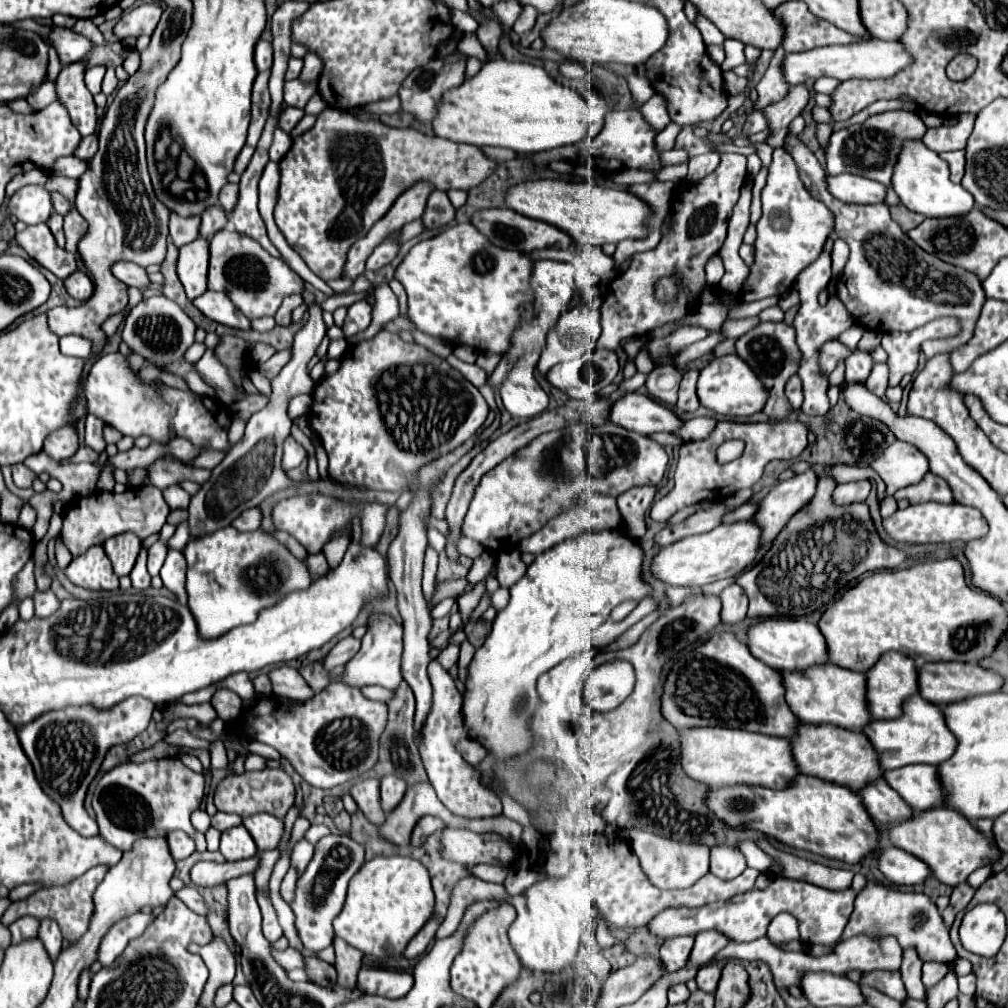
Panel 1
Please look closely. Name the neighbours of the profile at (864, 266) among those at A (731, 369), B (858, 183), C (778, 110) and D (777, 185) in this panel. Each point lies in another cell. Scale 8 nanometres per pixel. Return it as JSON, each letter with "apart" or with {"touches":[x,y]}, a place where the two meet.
{"A":"apart","B":{"touches":[842,200]},"C":{"touches":[784,139]},"D":{"touches":[806,188]}}

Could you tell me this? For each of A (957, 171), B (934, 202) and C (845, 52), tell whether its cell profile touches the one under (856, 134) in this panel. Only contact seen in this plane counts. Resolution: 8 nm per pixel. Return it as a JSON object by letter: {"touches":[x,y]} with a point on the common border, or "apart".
{"A":"apart","B":{"touches":[898,156]},"C":"apart"}

